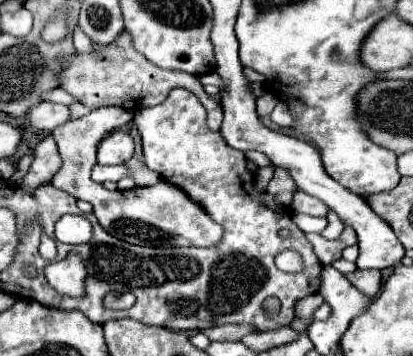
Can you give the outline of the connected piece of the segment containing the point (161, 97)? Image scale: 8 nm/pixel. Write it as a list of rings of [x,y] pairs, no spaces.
[[[121,33],[115,43],[107,45],[107,47],[99,47],[99,59],[95,59],[91,55],[71,57],[67,61],[67,67],[61,73],[61,87],[65,91],[69,91],[73,97],[77,97],[83,105],[89,105],[89,107],[119,105],[129,111],[137,111],[143,107],[163,103],[171,89],[183,87],[183,89],[189,89],[191,93],[195,93],[197,99],[207,109],[209,129],[219,131],[221,121],[223,121],[223,109],[221,109],[219,101],[205,93],[203,85],[199,83],[199,79],[195,75],[173,71],[173,69],[161,69],[161,67],[153,65],[151,61],[145,61],[145,57],[141,57],[141,53],[137,53],[137,49],[133,49],[133,41],[131,41],[129,33]]]

